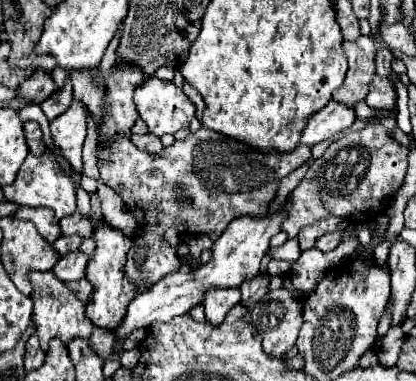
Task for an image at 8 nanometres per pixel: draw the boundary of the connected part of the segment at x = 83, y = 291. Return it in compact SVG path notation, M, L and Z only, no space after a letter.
M80 279L80 281L72 281L72 283L66 283L66 287L70 291L74 291L74 295L82 301L82 303L88 303L90 299L90 293L92 293L92 285L88 279Z

